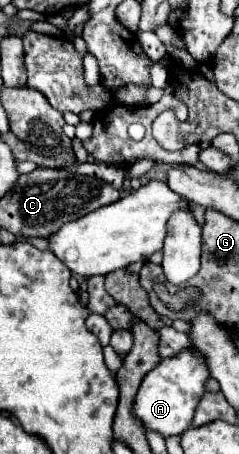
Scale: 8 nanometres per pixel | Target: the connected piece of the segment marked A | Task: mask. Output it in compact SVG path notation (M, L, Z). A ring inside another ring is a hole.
M197 350L179 354L179 358L161 360L161 364L143 378L133 402L133 416L143 424L145 430L159 432L163 438L183 434L191 426L199 398L205 394L203 386L207 378L209 374L205 358Z

